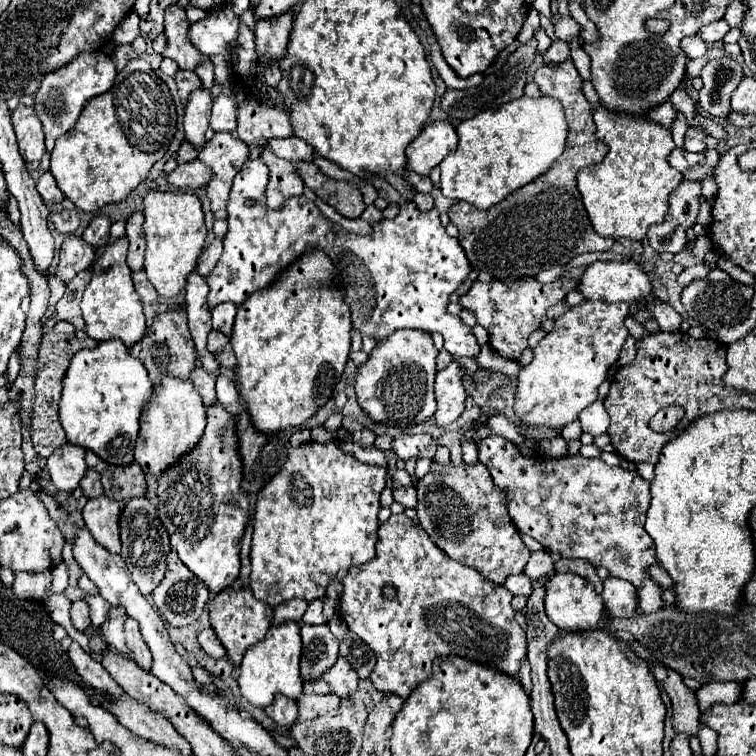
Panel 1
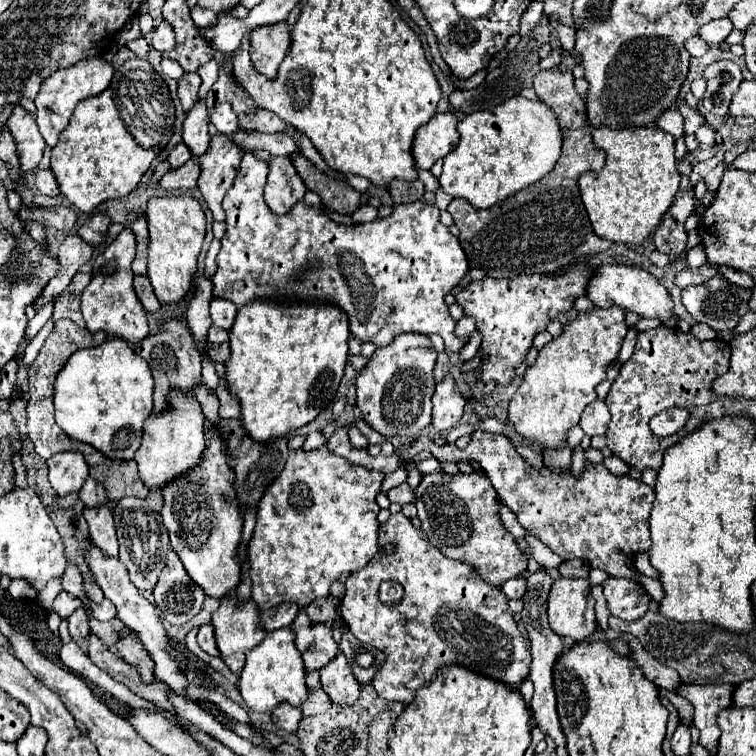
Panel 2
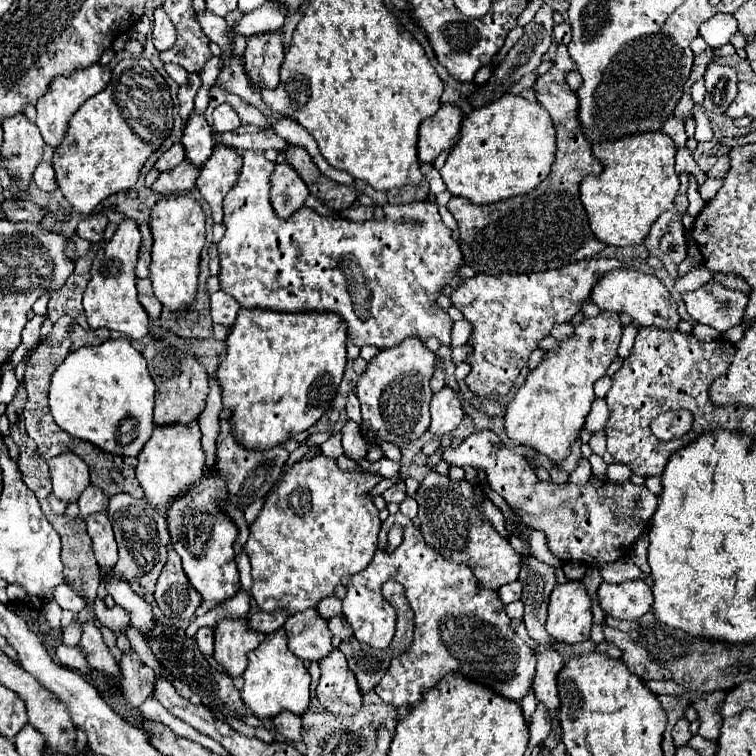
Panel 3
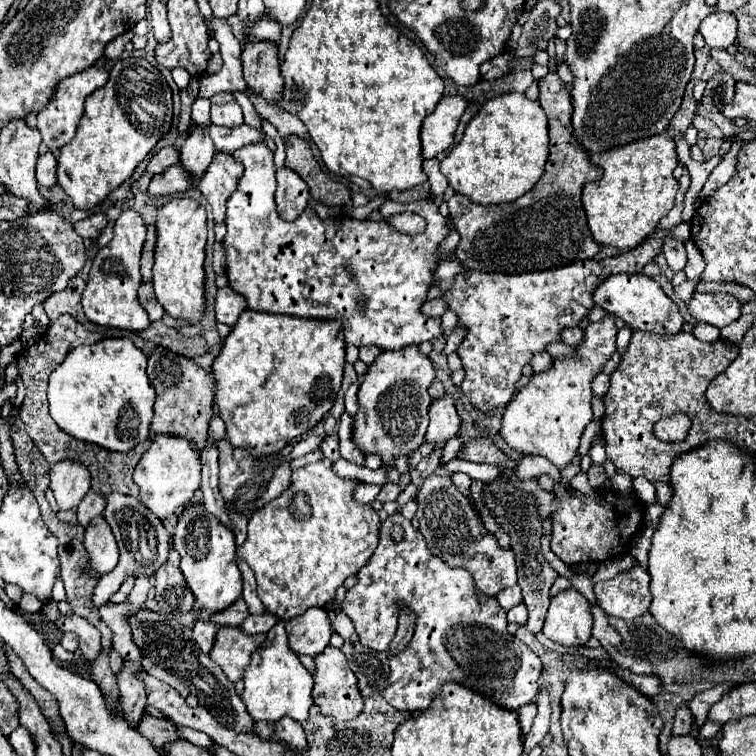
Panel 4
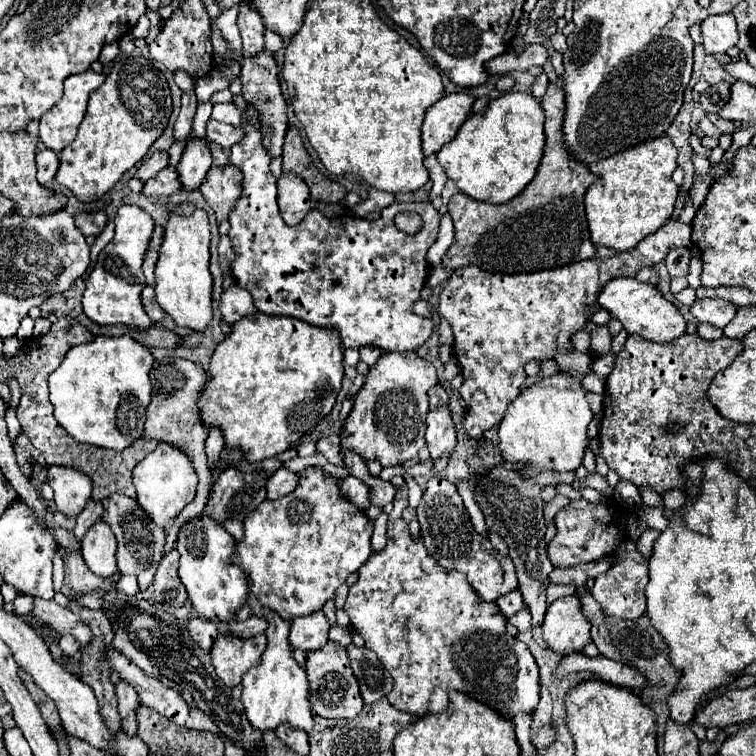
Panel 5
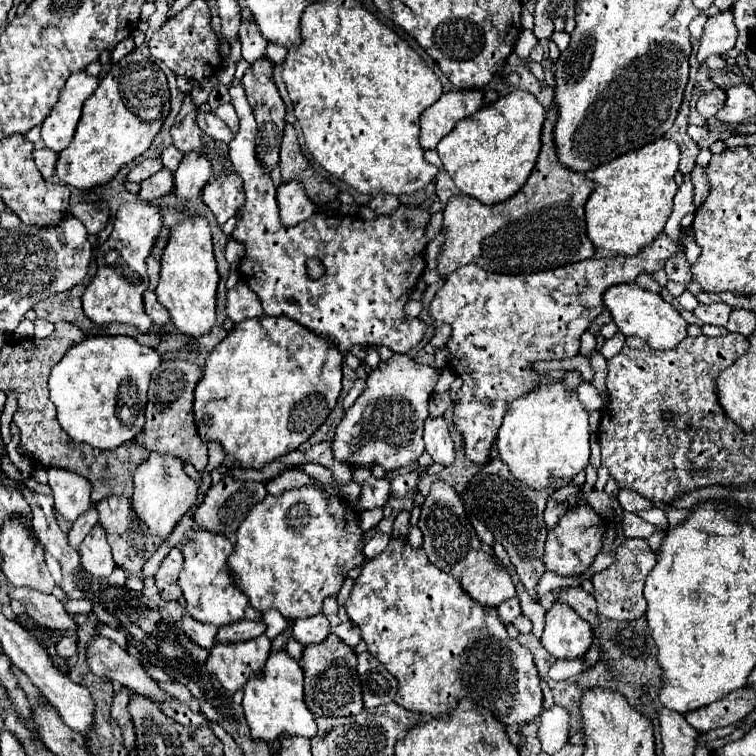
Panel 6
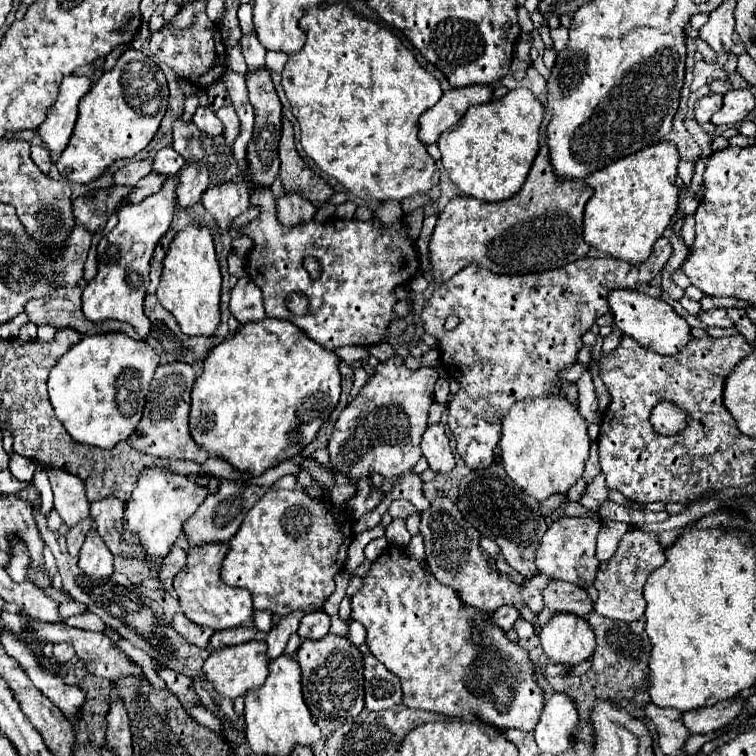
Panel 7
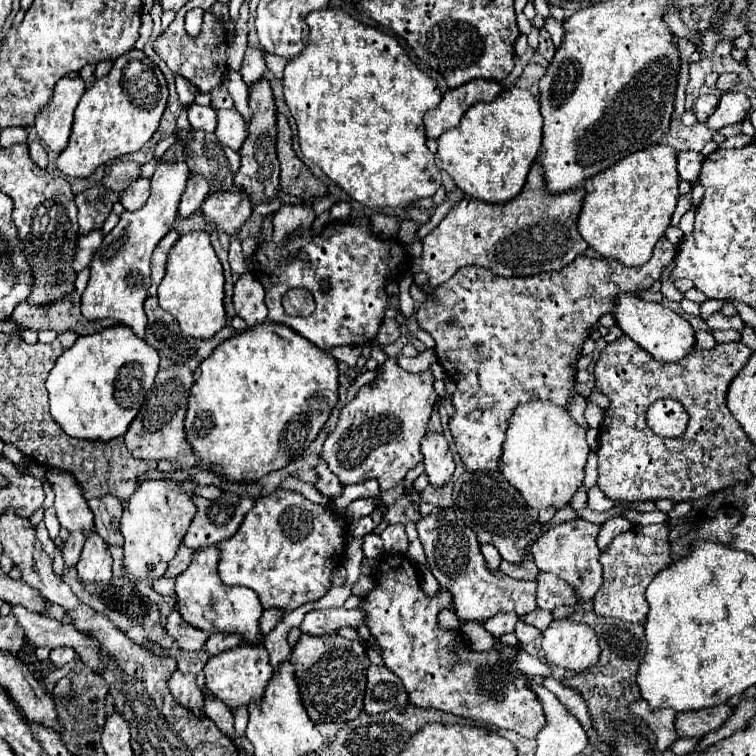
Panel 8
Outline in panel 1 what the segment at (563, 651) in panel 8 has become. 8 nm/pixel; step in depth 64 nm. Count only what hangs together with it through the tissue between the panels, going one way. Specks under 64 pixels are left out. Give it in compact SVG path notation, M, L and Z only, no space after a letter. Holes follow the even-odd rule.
M554 574L548 582L546 582L546 598L544 598L544 606L546 606L546 616L558 626L558 630L562 632L586 632L586 630L594 630L600 624L600 612L602 612L602 598L594 592L592 582L580 578L578 574Z

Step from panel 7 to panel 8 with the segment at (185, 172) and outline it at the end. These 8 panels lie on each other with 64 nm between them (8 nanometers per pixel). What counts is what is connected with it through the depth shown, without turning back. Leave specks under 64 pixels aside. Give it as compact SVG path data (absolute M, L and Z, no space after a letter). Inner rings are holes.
M192 174L190 178L188 178L188 186L186 186L186 190L184 190L184 194L182 194L182 200L180 200L180 216L182 218L188 218L188 216L192 216L200 206L202 206L202 202L206 200L206 196L208 196L208 182L206 182L206 178L202 178L202 176L198 176L198 174Z

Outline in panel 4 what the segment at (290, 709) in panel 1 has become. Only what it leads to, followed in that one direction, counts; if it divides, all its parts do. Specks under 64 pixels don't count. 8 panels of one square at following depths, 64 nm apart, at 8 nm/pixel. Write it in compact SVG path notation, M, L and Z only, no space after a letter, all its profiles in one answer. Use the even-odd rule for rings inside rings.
M282 718L274 724L274 734L280 742L284 742L286 746L294 748L294 750L306 750L308 748L308 742L306 742L306 736L304 736L304 728L294 722L292 718Z

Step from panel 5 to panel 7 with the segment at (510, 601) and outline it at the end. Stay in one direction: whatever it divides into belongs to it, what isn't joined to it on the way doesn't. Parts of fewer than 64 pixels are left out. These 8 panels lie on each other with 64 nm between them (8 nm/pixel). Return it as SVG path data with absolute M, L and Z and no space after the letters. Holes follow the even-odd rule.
M502 606L502 608L498 608L494 614L490 614L490 624L500 626L504 632L508 632L518 618L520 618L520 612L518 612L516 608L512 608L512 606Z

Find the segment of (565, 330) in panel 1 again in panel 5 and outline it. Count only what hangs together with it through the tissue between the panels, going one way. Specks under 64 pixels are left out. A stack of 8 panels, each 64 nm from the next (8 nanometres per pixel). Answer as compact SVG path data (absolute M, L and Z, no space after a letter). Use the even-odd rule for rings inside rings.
M598 326L596 330L590 332L592 336L592 346L590 346L590 352L594 356L602 356L602 354L608 354L608 348L610 348L610 342L612 342L612 336L608 332L606 326ZM560 372L552 378L542 378L534 382L532 386L524 388L522 394L510 402L500 426L498 426L498 446L502 450L502 456L506 462L522 464L518 470L526 474L526 478L534 478L544 470L554 470L554 472L576 472L576 468L584 460L584 452L588 446L588 424L592 422L594 414L586 402L586 390L582 382L570 378L568 374Z

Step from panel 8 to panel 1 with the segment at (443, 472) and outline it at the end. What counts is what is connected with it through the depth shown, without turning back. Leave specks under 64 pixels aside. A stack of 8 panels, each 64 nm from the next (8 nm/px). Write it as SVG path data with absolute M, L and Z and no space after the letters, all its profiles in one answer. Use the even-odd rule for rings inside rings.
M456 362L436 374L436 414L434 420L438 426L452 424L464 410L466 392L462 388L462 370Z

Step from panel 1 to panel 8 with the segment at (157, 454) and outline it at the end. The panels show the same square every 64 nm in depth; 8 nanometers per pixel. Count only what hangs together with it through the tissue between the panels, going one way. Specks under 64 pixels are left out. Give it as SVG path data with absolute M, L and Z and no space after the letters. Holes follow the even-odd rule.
M150 480L138 486L126 502L124 516L120 520L120 532L124 536L122 566L134 582L154 586L154 582L164 576L168 562L174 558L182 538L186 536L194 512L196 506L192 504L190 494L182 494L170 480Z

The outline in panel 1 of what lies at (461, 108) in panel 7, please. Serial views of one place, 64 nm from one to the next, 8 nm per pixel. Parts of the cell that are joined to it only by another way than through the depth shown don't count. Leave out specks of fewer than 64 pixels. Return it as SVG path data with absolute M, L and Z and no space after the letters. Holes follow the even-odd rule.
M436 120L422 128L422 132L410 142L406 156L408 168L418 174L430 174L450 152L456 150L458 134L446 120Z

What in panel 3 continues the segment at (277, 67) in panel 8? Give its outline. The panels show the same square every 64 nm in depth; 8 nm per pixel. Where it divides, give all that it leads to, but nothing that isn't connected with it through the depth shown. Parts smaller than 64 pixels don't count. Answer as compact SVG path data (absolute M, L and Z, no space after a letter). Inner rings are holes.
M264 2L264 6L260 6L258 10L244 14L242 20L234 26L228 28L230 38L234 38L236 34L270 34L270 32L278 32L282 28L286 20L286 10L276 4L276 2Z

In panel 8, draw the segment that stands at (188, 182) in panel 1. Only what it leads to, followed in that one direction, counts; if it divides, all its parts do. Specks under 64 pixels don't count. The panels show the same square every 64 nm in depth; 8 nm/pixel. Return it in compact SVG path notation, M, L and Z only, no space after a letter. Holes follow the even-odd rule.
M138 178L120 194L120 202L126 210L138 210L146 202L148 194L150 194L150 180Z

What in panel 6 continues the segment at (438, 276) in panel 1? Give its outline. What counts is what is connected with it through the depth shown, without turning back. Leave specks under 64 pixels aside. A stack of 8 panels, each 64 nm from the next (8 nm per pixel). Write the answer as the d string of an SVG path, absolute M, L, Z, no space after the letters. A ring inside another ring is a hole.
M234 78L228 88L230 88L232 104L240 118L240 130L230 142L230 160L234 164L234 170L242 176L244 190L246 190L246 204L240 210L242 220L232 232L232 238L246 244L246 254L242 258L240 272L244 280L250 284L250 288L258 294L264 312L268 316L286 316L286 318L296 320L298 324L310 328L316 336L336 342L342 354L354 344L388 346L394 352L412 350L422 340L426 326L422 320L406 316L404 304L408 300L406 298L408 290L414 290L418 276L424 270L424 248L426 248L424 228L430 218L428 210L400 206L392 216L378 216L366 222L356 216L326 216L322 212L316 212L312 218L292 228L282 226L280 216L278 216L277 189L270 180L270 174L256 160L256 152L254 152L256 120L250 110L244 86L240 80ZM310 256L320 258L326 268L324 276L318 280L312 280L306 274L306 258Z

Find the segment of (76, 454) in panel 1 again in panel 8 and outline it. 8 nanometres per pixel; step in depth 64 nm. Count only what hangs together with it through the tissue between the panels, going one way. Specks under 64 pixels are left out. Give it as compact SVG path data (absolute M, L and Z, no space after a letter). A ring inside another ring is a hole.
M48 470L46 472L48 482L54 486L56 494L56 516L62 528L68 532L82 532L84 536L94 532L94 516L90 514L90 508L80 494L80 488L76 484L76 478L72 474L60 472L60 470Z

